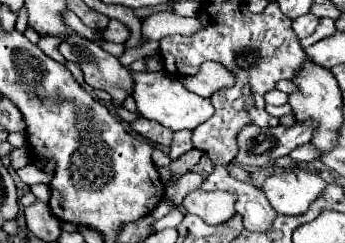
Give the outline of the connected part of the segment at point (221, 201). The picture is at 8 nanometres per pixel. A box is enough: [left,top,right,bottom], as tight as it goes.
[183,189,235,225]

